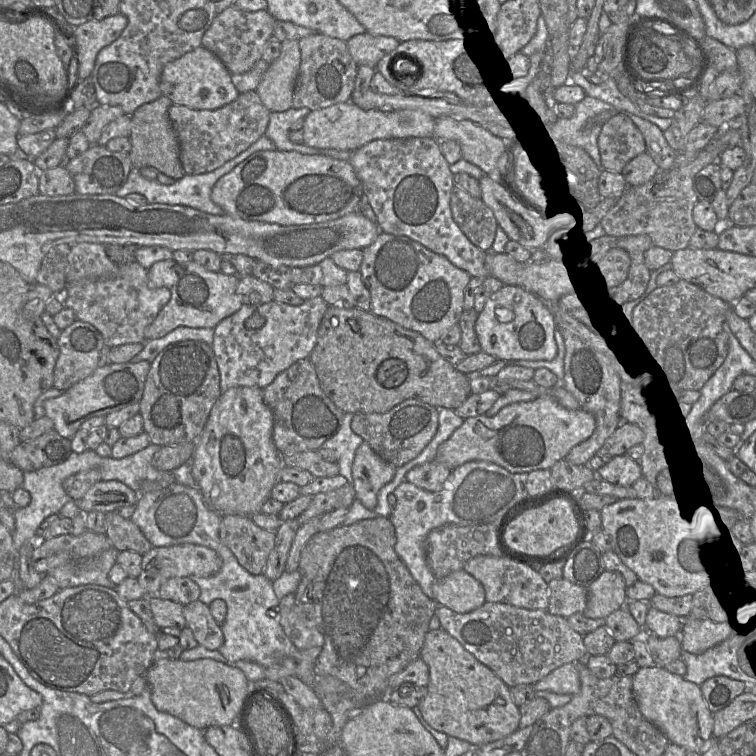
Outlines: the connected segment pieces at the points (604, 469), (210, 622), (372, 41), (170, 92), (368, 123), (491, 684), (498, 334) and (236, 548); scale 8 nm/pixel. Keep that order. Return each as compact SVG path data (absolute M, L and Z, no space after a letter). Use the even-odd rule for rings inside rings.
M626 455L614 456L595 473L598 478L623 487L632 486L643 476L641 466Z
M199 600L191 602L184 606L183 615L199 645L209 650L218 650L222 646L224 635L221 626L212 616L207 604Z
M367 32L355 35L346 41L348 51L354 62L375 68L388 53L397 48L398 40L388 36L377 36Z
M202 46L167 63L161 72L159 86L162 95L173 104L192 110L215 110L231 103L240 94L231 81L231 73Z
M349 101L311 110L304 118L303 144L314 148L355 151L376 139L433 137L434 126L435 119L420 110L365 111Z
M442 628L425 635L420 658L429 668L427 694L418 704L424 720L435 730L481 746L511 735L519 729L520 711L514 703L510 688L487 666L479 662L455 638Z
M503 285L487 299L474 329L481 351L497 360L552 360L557 355L556 323L549 306L516 285Z
M224 514L219 536L243 568L253 575L263 574L268 556L275 546L275 532L258 527L250 516Z

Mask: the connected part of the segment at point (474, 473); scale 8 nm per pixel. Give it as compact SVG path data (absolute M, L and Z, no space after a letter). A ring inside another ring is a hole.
M469 461L451 470L440 491L431 492L408 481L402 482L406 478L406 465L403 465L396 468L394 478L378 492L375 509L369 510L355 499L342 526L377 516L389 518L396 532L395 552L424 594L435 600L432 586L436 578L427 564L426 555L426 537L429 532L447 524L459 526L495 524L496 530L512 511L532 500L526 490L527 475L528 473L511 473L487 461ZM391 493L396 497L394 508L388 502L388 495Z

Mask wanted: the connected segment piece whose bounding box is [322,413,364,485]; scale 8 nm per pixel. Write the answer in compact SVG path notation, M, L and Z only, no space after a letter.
M345 413L343 423L339 431L322 448L333 450L336 453L339 475L347 479L348 484L353 485L352 465L357 448L364 442L351 429L351 420L355 413Z

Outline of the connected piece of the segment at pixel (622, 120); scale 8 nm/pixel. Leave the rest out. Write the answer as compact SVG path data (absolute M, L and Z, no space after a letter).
M620 111L602 124L597 145L602 168L615 173L621 173L631 159L646 151L642 133L630 116Z

